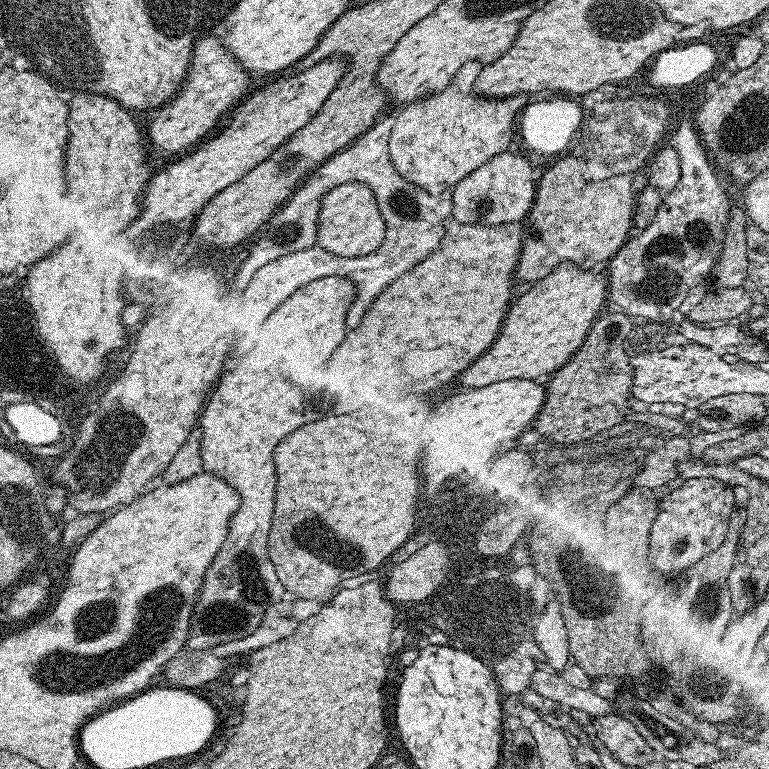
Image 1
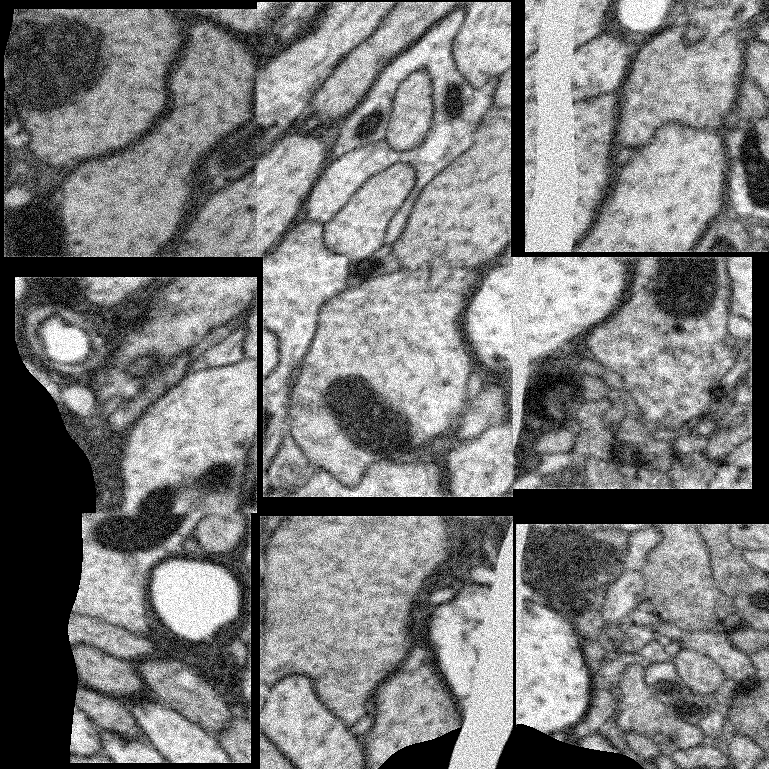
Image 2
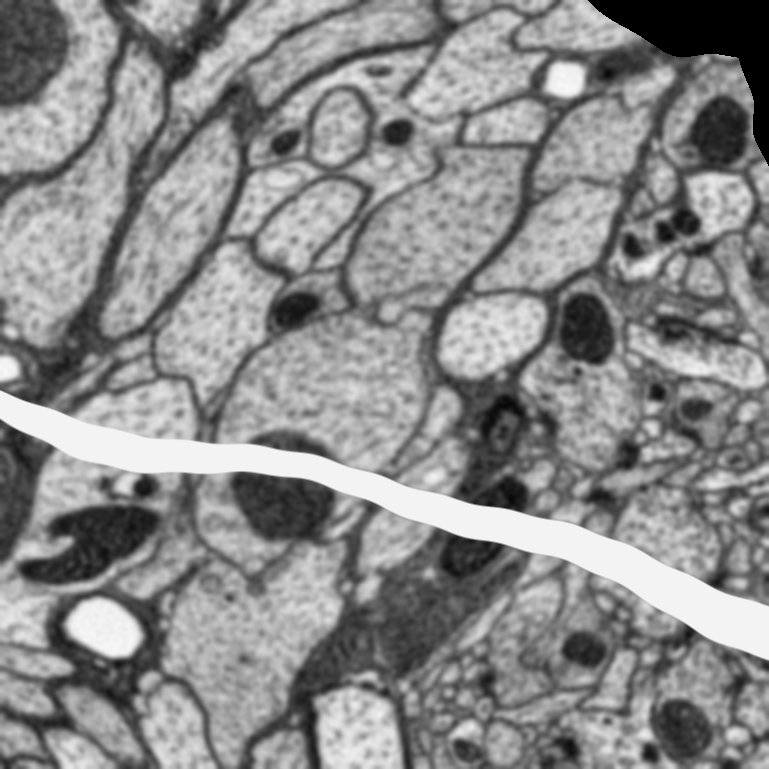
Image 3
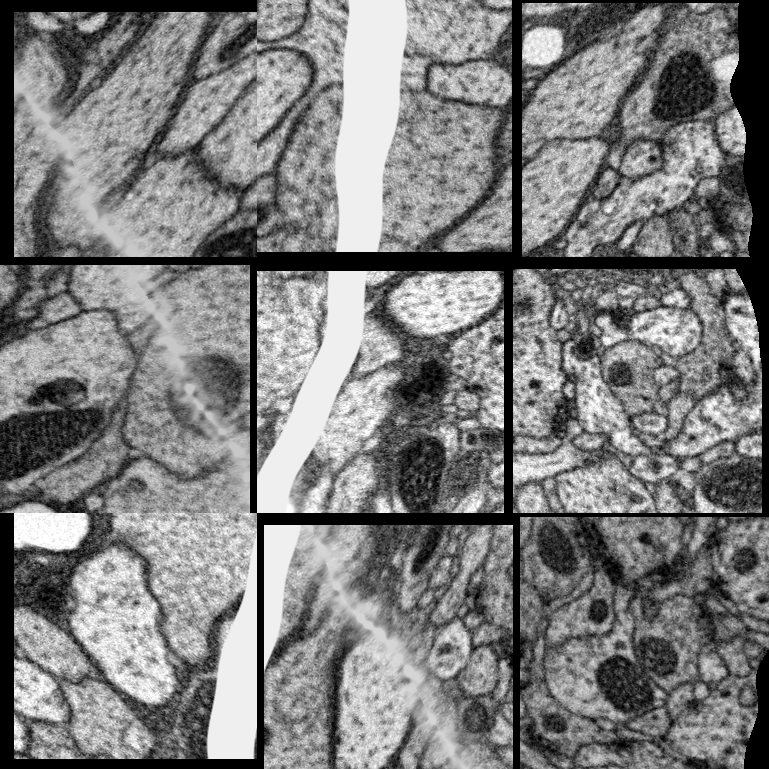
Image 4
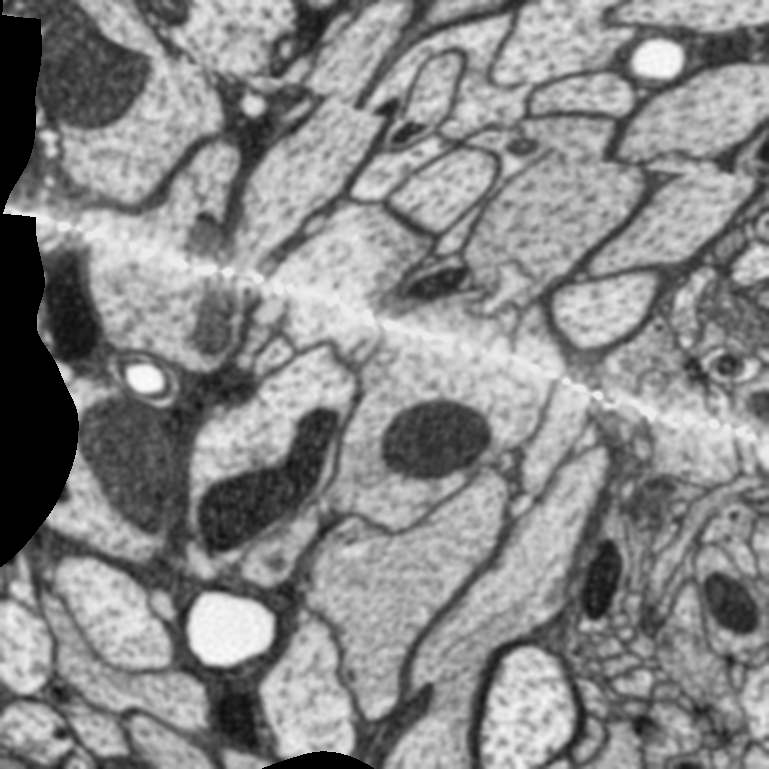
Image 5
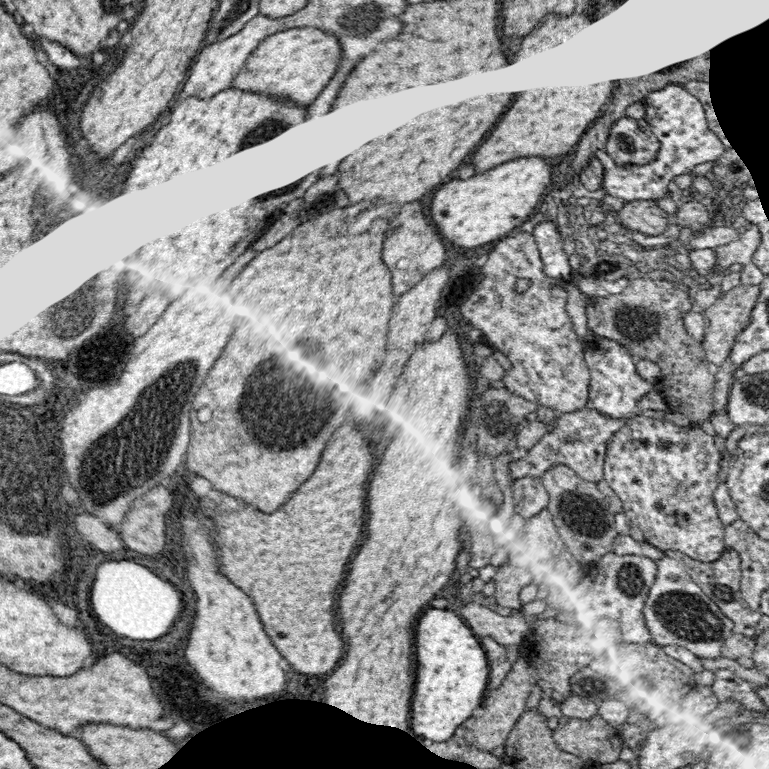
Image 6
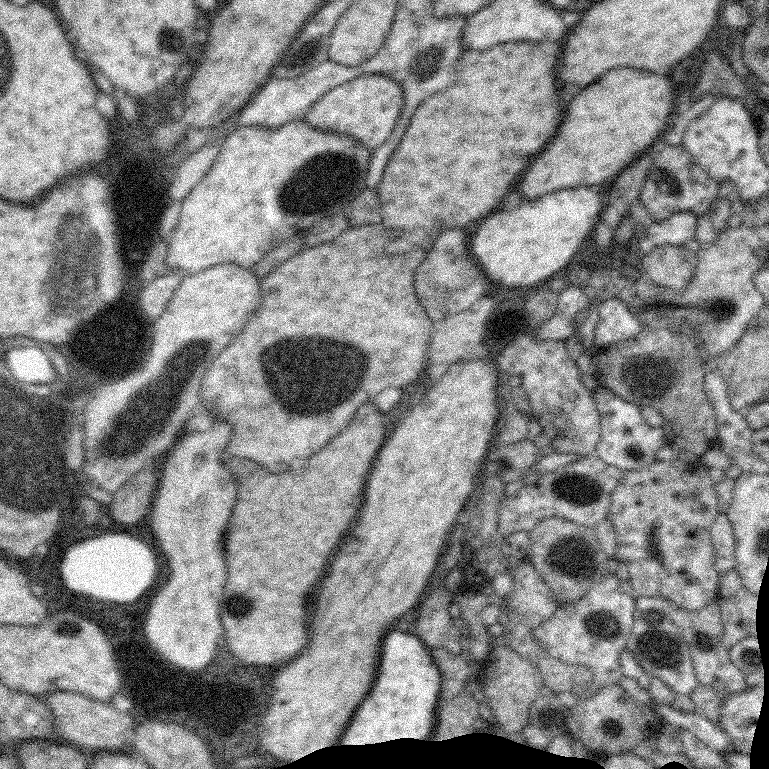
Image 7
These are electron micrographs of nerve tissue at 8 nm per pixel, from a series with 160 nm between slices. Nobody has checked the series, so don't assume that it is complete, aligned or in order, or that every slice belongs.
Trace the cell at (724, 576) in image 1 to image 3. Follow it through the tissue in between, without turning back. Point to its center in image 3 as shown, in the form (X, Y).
(612, 691)

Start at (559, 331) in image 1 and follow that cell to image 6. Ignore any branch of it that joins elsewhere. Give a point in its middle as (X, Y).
(552, 105)

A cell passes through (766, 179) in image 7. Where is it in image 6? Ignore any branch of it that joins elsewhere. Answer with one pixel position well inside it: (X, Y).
(675, 116)

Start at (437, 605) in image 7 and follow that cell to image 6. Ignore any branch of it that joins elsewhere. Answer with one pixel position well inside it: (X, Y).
(512, 631)

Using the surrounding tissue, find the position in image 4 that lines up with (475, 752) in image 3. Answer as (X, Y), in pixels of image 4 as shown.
(456, 667)

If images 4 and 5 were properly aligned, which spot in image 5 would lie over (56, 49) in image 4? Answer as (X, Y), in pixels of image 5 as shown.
(243, 99)

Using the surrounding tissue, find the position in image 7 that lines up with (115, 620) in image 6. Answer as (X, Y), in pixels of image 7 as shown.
(74, 584)

